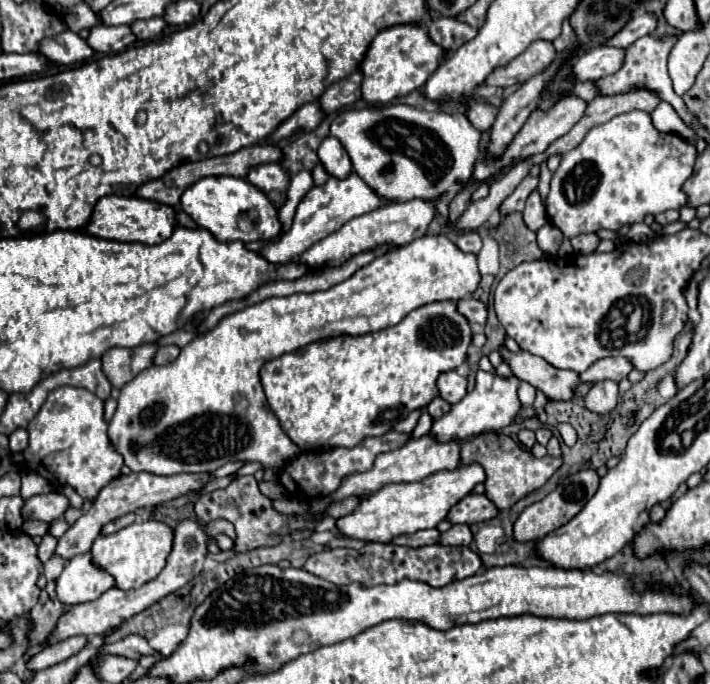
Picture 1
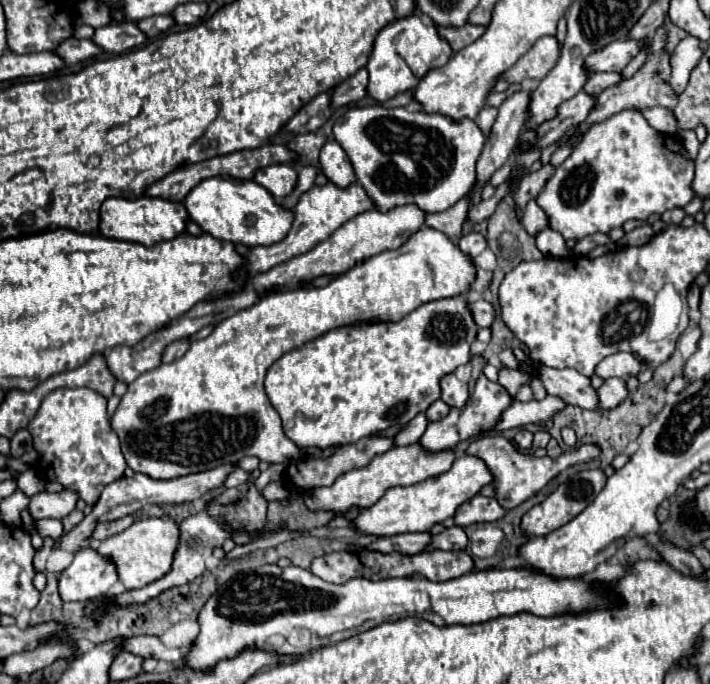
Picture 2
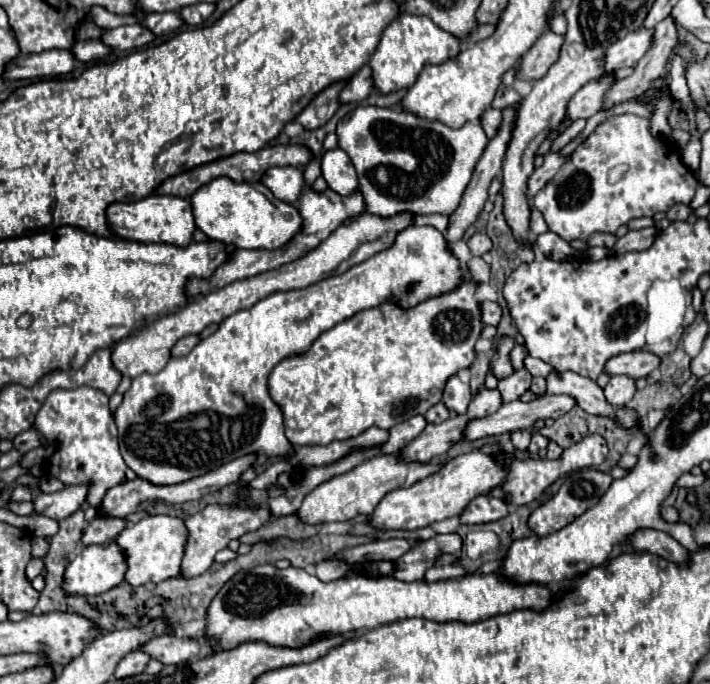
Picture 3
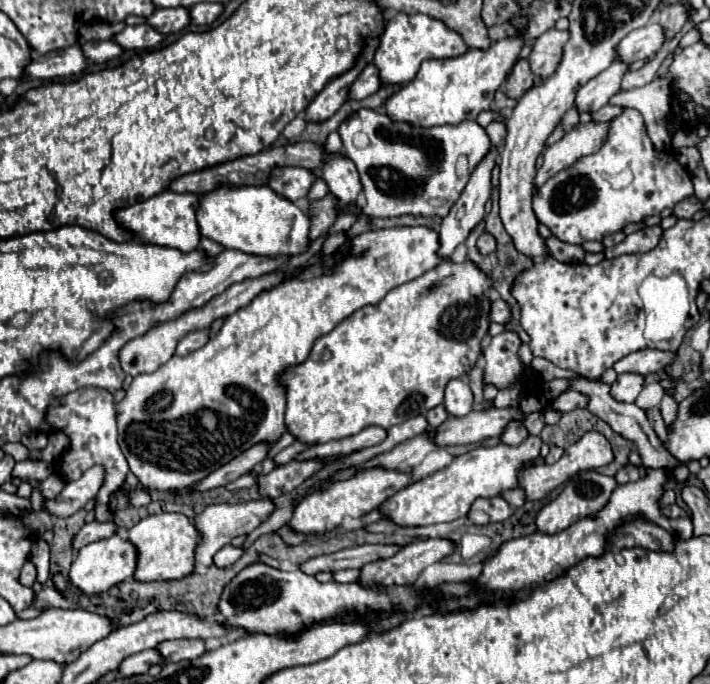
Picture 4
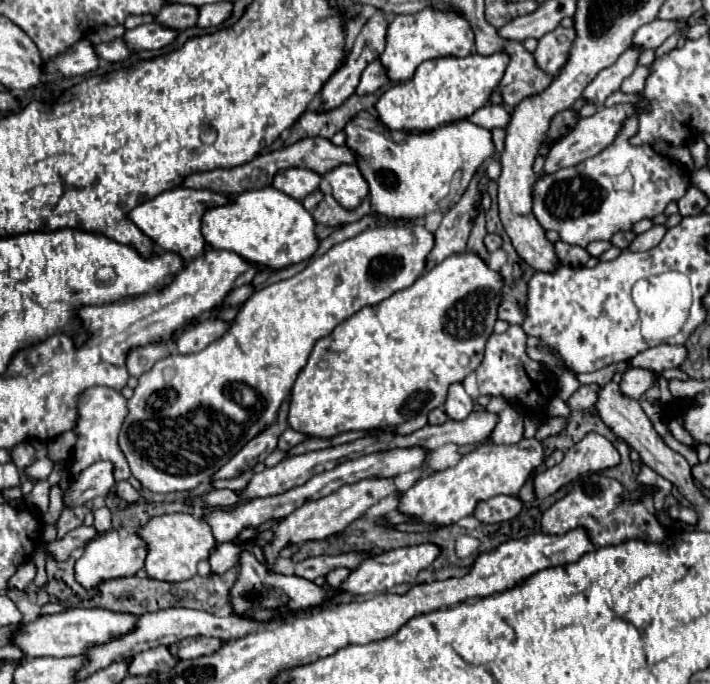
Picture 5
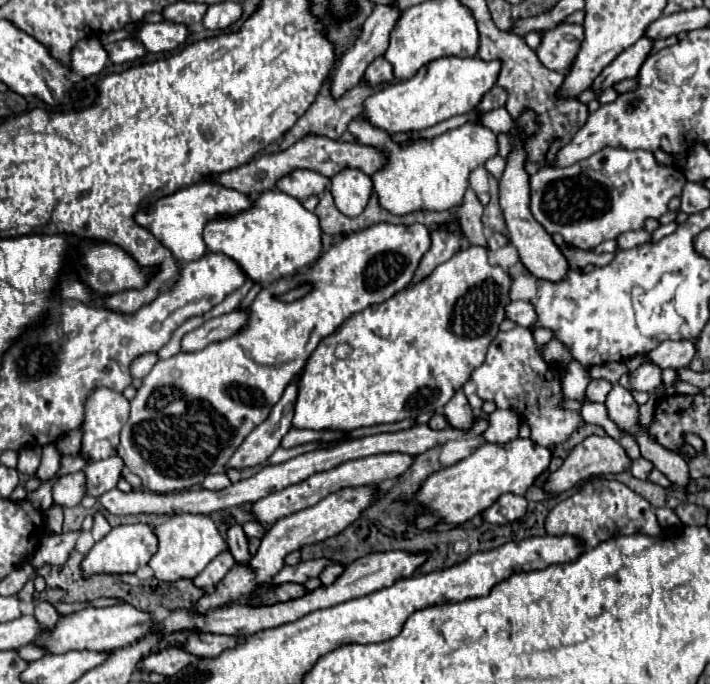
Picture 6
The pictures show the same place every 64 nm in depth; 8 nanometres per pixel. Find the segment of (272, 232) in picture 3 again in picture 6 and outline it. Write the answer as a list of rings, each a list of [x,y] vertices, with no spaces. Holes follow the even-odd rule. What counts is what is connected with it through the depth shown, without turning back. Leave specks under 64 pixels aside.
[[[266,190],[254,198],[254,206],[244,214],[208,222],[204,242],[210,252],[234,260],[254,284],[268,286],[280,278],[306,272],[322,256],[322,234],[314,212],[308,212],[296,198],[284,192]]]

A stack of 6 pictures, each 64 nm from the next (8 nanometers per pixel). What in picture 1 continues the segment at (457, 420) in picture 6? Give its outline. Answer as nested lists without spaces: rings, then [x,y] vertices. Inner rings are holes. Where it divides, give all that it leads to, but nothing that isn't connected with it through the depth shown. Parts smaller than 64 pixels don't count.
[[[456,370],[444,372],[438,378],[438,390],[440,398],[444,398],[448,404],[456,404],[466,396],[466,378],[458,376]]]

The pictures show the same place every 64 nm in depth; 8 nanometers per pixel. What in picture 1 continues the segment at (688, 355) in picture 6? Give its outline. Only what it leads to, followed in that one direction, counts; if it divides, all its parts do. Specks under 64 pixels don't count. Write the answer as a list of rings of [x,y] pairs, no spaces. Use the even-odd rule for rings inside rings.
[[[616,356],[616,358],[602,358],[598,362],[594,362],[584,374],[580,374],[582,382],[600,382],[600,380],[624,380],[630,372],[634,370],[632,362],[624,356]]]

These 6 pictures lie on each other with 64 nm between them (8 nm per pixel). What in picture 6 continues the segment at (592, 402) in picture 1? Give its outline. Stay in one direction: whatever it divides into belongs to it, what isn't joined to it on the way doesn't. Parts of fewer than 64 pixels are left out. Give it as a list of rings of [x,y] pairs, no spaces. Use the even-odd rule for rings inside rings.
[[[646,362],[640,368],[636,368],[634,372],[630,372],[630,388],[632,390],[650,394],[660,386],[662,386],[662,368],[652,362]]]

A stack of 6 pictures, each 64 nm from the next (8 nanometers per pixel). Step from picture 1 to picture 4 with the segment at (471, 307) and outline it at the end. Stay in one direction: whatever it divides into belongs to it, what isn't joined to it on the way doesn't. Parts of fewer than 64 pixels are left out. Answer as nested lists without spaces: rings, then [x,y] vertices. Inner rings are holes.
[[[498,298],[492,302],[492,322],[500,322],[500,324],[508,324],[512,320],[512,310],[510,306]]]

